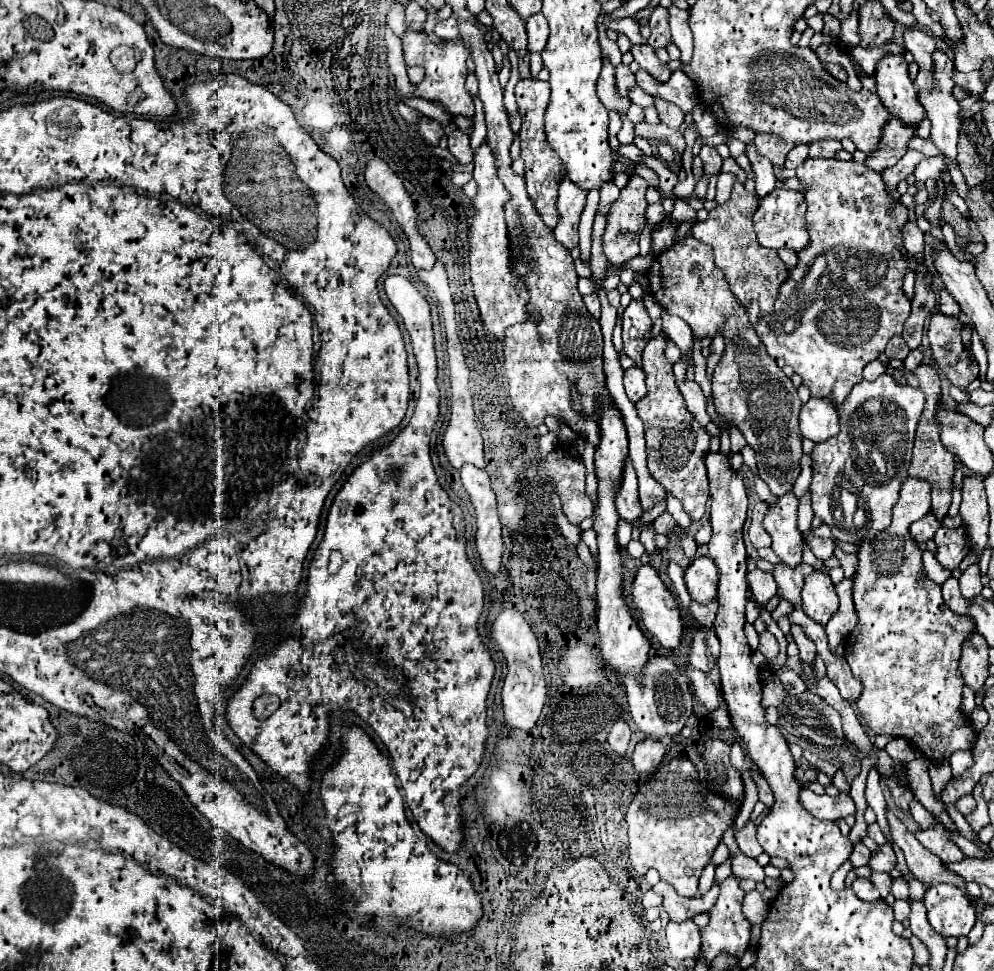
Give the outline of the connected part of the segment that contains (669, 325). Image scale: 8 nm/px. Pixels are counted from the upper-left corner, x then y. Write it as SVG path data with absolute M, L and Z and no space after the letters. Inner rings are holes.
M664 311L662 313L662 329L682 351L680 361L686 363L686 367L692 367L692 345L694 345L694 338L690 326L680 317L674 317L674 315L670 317Z

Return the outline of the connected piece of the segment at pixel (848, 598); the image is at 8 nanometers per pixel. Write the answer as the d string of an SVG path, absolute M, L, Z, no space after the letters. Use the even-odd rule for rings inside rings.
M844 579L840 585L836 585L836 593L840 597L840 609L838 613L828 621L826 635L828 635L828 649L830 653L836 653L836 647L842 645L852 629L858 623L858 615L854 611L854 599L852 599L852 579Z

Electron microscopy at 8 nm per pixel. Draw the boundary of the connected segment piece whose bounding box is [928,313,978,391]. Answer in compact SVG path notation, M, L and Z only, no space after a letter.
M934 313L928 329L928 341L940 371L950 379L950 383L964 391L966 385L978 377L978 367L968 359L960 329L962 323L958 319Z

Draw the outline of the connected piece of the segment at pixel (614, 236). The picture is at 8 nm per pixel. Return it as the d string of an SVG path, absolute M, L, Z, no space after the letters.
M632 175L628 179L626 187L620 191L620 197L610 205L610 211L606 215L606 229L602 235L602 249L604 249L608 263L612 263L612 265L622 265L638 255L638 237L640 237L642 229L646 227L646 217L644 217L644 211L648 205L648 201L644 197L646 187L648 187L648 183L640 175Z

